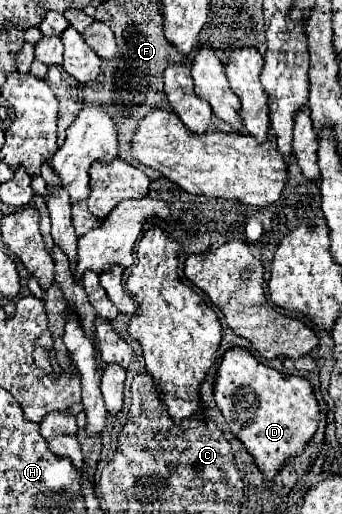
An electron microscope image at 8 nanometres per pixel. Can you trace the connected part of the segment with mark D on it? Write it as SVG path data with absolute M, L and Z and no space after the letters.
M242 346L222 354L214 378L214 400L232 434L254 456L268 484L286 460L308 444L318 428L318 402L310 382L300 376L288 378L286 374L260 364Z

